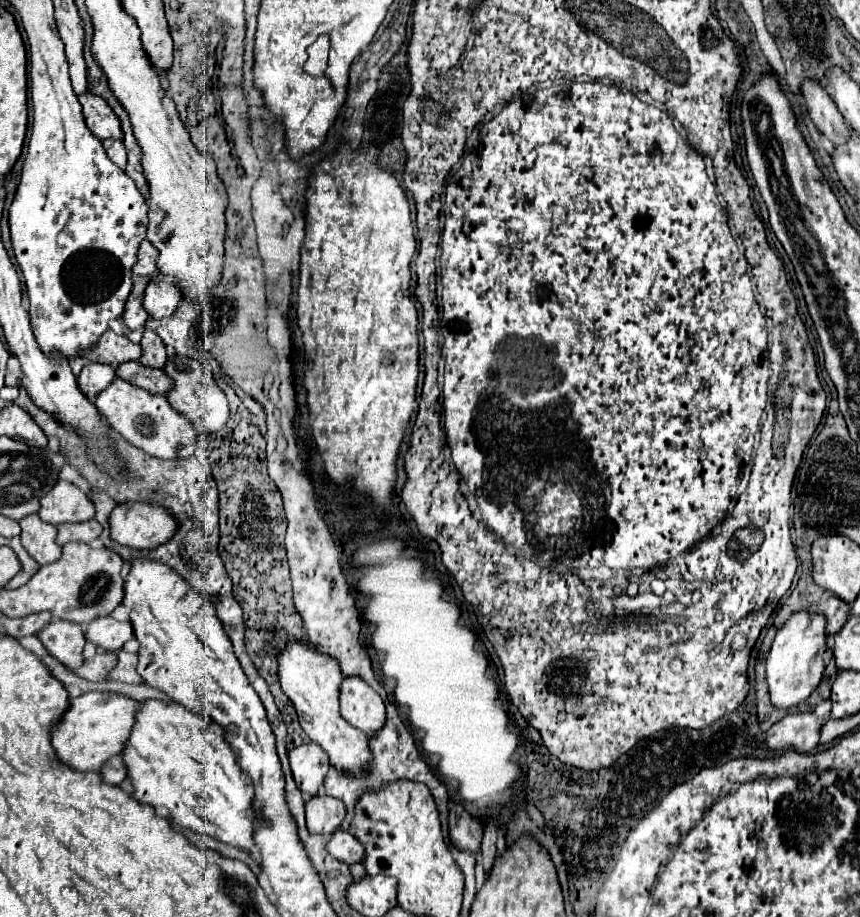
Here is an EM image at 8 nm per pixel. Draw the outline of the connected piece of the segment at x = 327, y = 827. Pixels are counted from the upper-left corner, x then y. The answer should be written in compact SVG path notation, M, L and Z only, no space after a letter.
M331 796L311 798L305 804L307 810L307 828L311 834L331 836L339 830L341 822L345 820L345 804Z

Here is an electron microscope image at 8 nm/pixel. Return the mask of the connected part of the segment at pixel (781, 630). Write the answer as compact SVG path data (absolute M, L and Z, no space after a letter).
M805 608L793 612L789 620L777 628L777 636L767 656L767 684L769 684L771 702L777 708L789 708L797 706L799 702L805 702L815 690L815 686L819 686L825 670L823 654L827 650L825 624L827 620L823 614Z

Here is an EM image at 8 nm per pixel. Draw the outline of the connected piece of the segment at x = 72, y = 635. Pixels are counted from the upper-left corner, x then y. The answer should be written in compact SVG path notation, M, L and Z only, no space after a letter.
M57 620L51 622L45 630L41 630L39 640L47 648L47 652L57 658L61 664L65 664L69 670L75 670L83 664L83 646L87 644L85 632L79 624Z

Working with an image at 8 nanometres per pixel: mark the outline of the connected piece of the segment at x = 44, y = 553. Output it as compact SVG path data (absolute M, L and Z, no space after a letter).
M29 514L21 522L21 544L25 550L43 566L61 558L61 548L57 546L57 528L43 522L37 514Z

